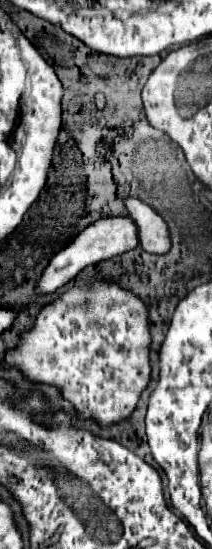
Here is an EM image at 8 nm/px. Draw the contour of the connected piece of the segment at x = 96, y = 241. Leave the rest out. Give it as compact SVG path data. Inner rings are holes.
M110 216L110 218L100 218L98 222L90 224L86 230L82 230L64 250L60 250L52 262L48 264L46 272L42 274L38 282L38 292L40 294L52 294L56 288L72 280L80 270L84 270L90 264L98 264L102 260L114 258L118 254L124 254L128 250L134 250L140 244L138 240L138 226L130 216Z

